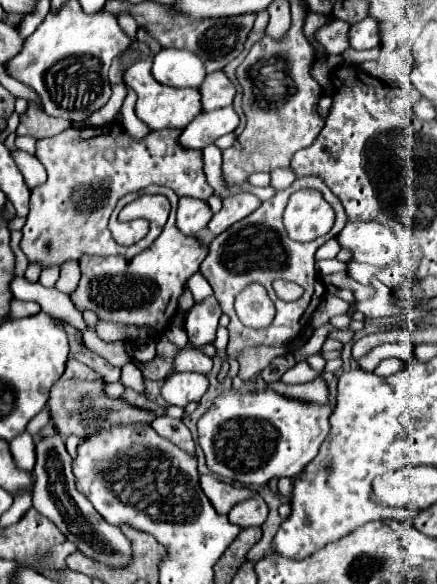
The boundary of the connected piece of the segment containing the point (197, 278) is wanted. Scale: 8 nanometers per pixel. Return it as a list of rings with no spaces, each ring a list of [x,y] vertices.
[[[200,271],[196,275],[192,275],[192,277],[188,277],[186,287],[194,295],[194,301],[202,301],[204,297],[212,295],[212,287],[210,287],[210,283],[204,279],[204,275]]]

